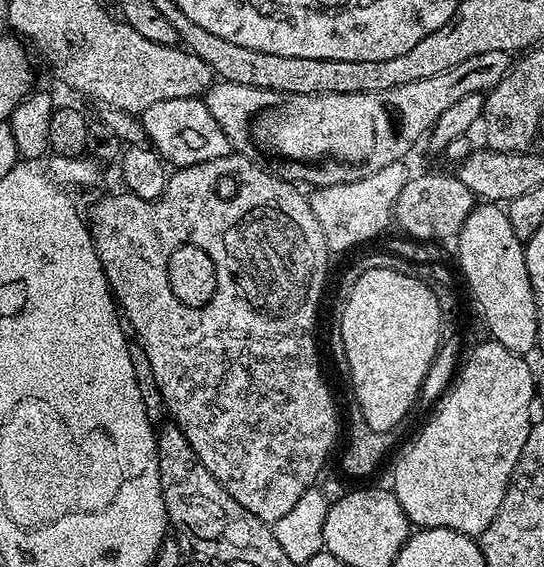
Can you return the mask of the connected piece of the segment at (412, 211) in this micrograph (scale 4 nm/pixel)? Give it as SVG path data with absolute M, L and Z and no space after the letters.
M421 173L410 176L403 187L395 208L396 224L401 224L402 234L416 237L419 241L444 242L444 237L456 238L469 212L473 210L473 192L456 177L445 173Z

